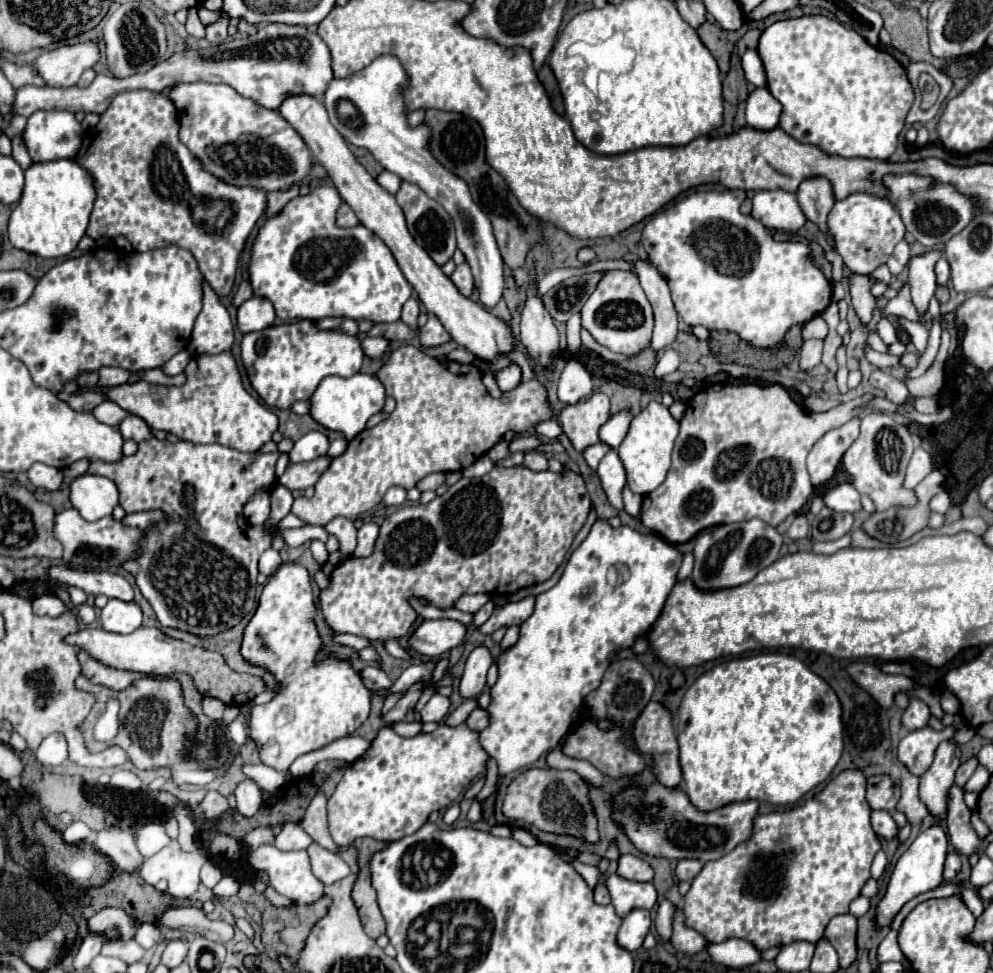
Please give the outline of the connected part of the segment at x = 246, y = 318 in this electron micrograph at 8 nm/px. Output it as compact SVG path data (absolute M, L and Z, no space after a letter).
M251 297L237 311L237 327L243 335L261 331L261 329L273 325L273 321L275 321L275 309L273 309L271 301L263 299L263 297Z

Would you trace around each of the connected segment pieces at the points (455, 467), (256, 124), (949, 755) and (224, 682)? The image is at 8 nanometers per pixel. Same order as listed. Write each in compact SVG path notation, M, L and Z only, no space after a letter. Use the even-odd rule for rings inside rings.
M401 345L395 351L391 351L381 369L375 373L375 377L383 383L387 395L397 401L397 407L385 421L377 423L371 429L363 429L355 439L349 441L347 451L341 457L333 459L325 475L321 475L319 481L315 483L315 495L311 499L305 497L295 499L291 513L309 525L325 527L335 517L347 517L355 521L361 513L377 507L383 501L383 495L389 487L399 485L409 491L425 475L439 471L443 473L461 471L473 465L493 445L503 441L503 435L507 431L511 431L513 437L529 437L529 435L535 437L537 435L535 425L553 419L547 389L541 381L529 379L521 383L517 389L501 393L501 397L495 399L487 393L481 381L483 377L481 369L477 365L455 363L447 359L439 361L413 345Z
M177 83L171 87L169 97L179 111L181 143L203 163L205 171L211 171L223 183L271 193L287 191L311 173L315 161L301 135L277 111L259 107L229 85ZM279 127L283 129L283 137L273 135L281 131Z
M943 741L937 751L931 767L919 777L919 797L927 805L929 813L935 817L945 817L947 811L947 791L953 785L955 771L961 765L961 751L955 743Z
M139 627L137 631L127 633L127 635L119 635L119 633L111 633L111 631L103 631L103 629L83 629L75 635L69 635L67 643L85 649L93 659L97 659L109 667L115 667L115 669L137 671L137 673L155 675L155 677L171 677L175 673L185 671L185 673L193 675L195 685L199 687L201 695L215 697L215 699L223 701L225 705L241 707L247 703L247 695L249 695L249 699L253 699L261 691L265 691L265 681L261 677L255 677L249 673L237 673L225 663L223 655L209 651L205 647L195 647L191 643L167 637L157 627ZM231 691L233 691L233 699L231 699Z

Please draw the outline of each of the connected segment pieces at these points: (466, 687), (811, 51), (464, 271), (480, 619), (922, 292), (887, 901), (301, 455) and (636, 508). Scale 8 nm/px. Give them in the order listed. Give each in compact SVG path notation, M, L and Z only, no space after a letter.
M475 647L471 651L471 655L465 663L465 673L461 677L461 685L459 685L459 691L465 699L477 697L483 691L491 663L493 663L493 657L487 647Z
M803 15L799 19L773 23L763 31L757 51L767 71L767 87L783 105L779 127L787 135L839 157L885 161L893 155L915 95L905 69L889 53L875 49L853 29L823 15Z
M459 265L455 271L453 271L453 275L451 275L451 281L455 283L455 287L459 289L459 293L461 295L465 295L465 297L471 297L471 293L469 293L469 285L473 287L473 279L469 279L469 267L467 265Z
M489 601L489 603L485 603L477 613L475 613L475 617L473 617L473 625L479 629L489 617L491 617L491 613L493 613L493 609L495 609L495 605Z
M929 251L925 255L913 257L909 263L909 285L911 285L911 297L919 313L925 313L929 309L929 301L935 295L935 263L941 257L937 251Z
M931 825L929 829L921 831L917 835L917 839L909 845L909 849L899 857L899 861L893 869L887 893L877 907L879 925L889 925L893 921L893 917L901 911L901 907L909 899L913 899L921 893L927 893L927 891L931 891L931 889L935 889L943 883L943 861L945 861L945 855L947 855L947 841L949 839L947 839L945 831L939 825Z
M309 431L299 441L295 441L293 449L289 451L289 461L291 463L313 461L313 459L325 455L327 449L329 449L329 439L321 431Z
M629 487L623 489L623 503L625 503L625 511L631 515L631 517L639 517L641 513L641 503L643 503L643 497L633 493Z

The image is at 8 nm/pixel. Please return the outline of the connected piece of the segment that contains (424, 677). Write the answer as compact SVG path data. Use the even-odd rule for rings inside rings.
M423 661L419 665L411 665L401 673L401 677L395 681L395 685L391 689L383 689L379 693L401 693L401 691L407 691L415 683L429 681L433 677L433 669L435 669L435 661Z

